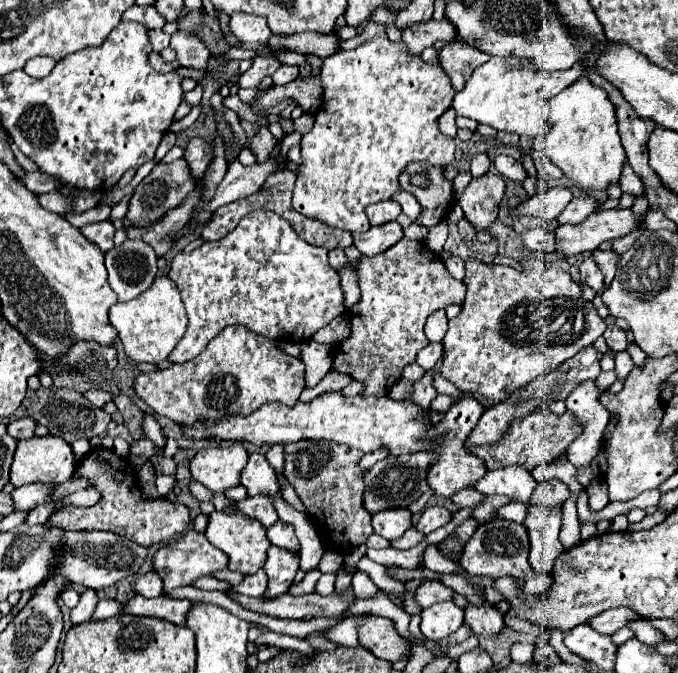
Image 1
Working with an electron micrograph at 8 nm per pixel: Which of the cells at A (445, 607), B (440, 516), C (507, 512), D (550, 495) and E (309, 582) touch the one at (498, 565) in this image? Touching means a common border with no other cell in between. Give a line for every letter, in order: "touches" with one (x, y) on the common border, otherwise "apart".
A: apart
B: apart
C: touches (508, 520)
D: apart
E: apart

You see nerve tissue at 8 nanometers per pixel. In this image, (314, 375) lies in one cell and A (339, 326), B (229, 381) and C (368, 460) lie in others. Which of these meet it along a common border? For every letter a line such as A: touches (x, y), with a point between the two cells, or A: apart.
A: touches (322, 343)
B: touches (305, 370)
C: apart

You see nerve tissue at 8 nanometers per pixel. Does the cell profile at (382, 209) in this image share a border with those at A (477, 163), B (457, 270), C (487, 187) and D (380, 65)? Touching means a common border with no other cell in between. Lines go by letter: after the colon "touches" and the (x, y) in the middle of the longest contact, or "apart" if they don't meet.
A: apart
B: apart
C: apart
D: touches (372, 204)

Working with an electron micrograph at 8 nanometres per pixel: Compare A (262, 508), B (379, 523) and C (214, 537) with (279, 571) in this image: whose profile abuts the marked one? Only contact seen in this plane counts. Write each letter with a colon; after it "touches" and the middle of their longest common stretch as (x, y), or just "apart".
A: apart
B: apart
C: touches (266, 556)

